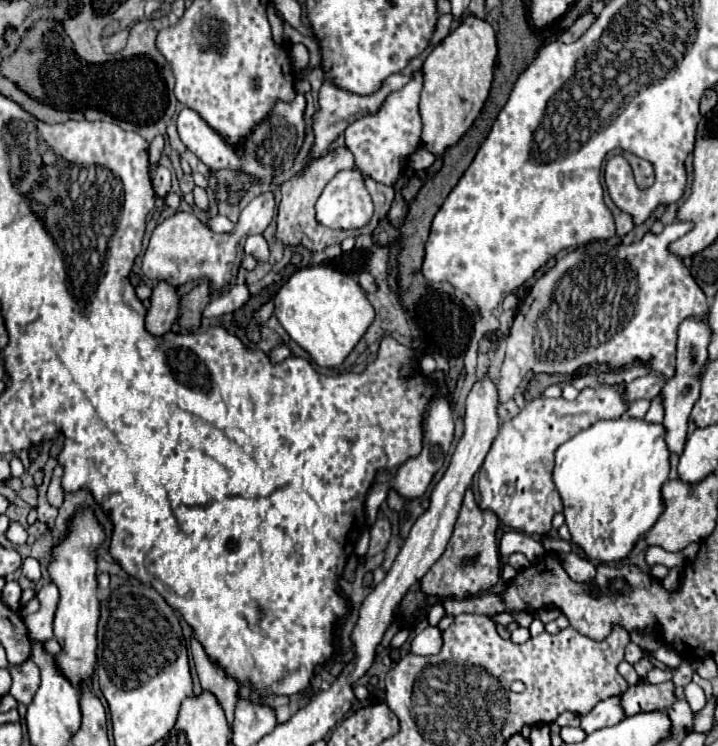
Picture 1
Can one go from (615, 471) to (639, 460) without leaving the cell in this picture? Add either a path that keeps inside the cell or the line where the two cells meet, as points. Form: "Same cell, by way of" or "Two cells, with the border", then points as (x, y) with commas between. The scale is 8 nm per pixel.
Same cell, by way of (630, 452)

